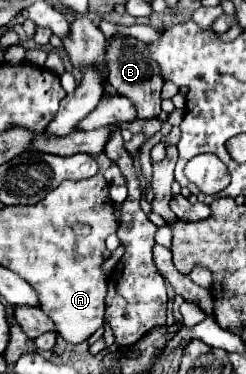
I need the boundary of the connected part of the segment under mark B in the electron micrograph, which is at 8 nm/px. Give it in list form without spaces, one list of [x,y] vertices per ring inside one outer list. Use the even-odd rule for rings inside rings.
[[[114,36],[108,40],[108,52],[106,52],[106,60],[110,64],[110,74],[108,74],[108,84],[122,96],[130,98],[138,110],[138,118],[142,120],[152,120],[158,118],[158,114],[162,112],[160,108],[160,90],[164,86],[162,76],[160,76],[160,68],[158,64],[154,64],[154,60],[150,58],[150,52],[146,48],[144,42],[136,40],[136,38],[124,38],[124,36]]]

